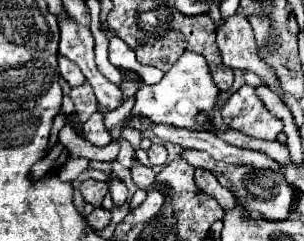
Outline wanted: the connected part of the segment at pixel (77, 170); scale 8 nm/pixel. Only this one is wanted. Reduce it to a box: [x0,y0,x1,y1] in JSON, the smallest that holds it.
[58,157,88,183]

